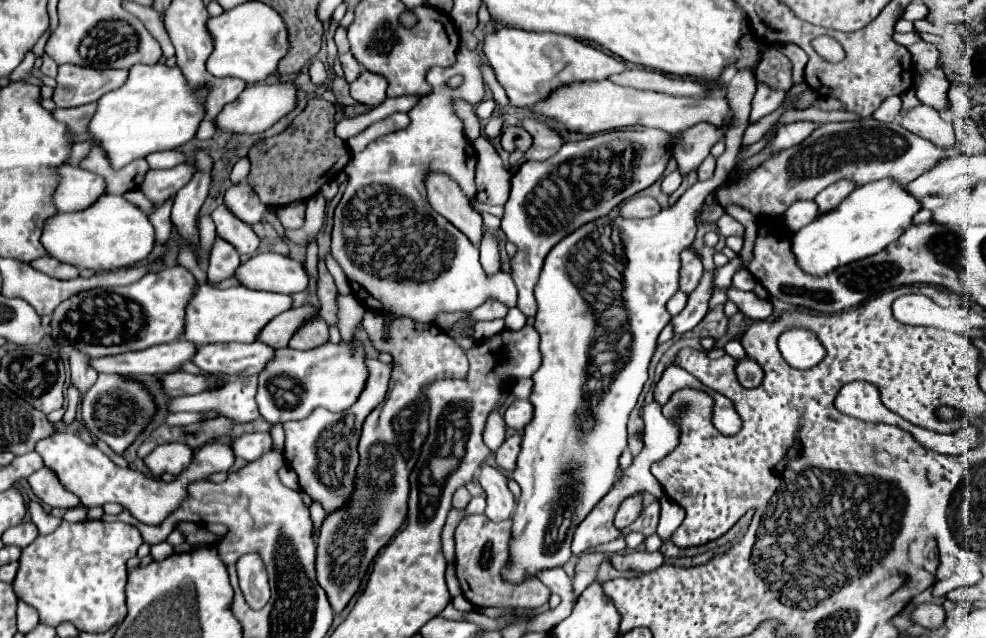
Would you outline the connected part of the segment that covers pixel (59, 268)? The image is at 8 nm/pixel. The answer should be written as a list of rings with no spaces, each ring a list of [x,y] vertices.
[[[38,258],[32,262],[32,266],[52,278],[58,278],[58,280],[72,280],[78,276],[78,268],[72,266],[72,264],[66,264],[66,262],[60,262],[60,260],[54,260],[54,258]]]

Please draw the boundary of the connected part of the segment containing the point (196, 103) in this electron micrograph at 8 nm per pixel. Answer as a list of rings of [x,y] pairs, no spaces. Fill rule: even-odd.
[[[136,64],[130,68],[126,84],[104,94],[88,126],[92,142],[104,148],[114,168],[122,168],[150,152],[174,150],[194,138],[198,124],[204,120],[204,102],[208,86],[190,86],[178,66]]]

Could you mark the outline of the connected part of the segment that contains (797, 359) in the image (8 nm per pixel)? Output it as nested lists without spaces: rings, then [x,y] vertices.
[[[788,328],[778,336],[778,350],[792,368],[806,370],[816,366],[826,350],[814,332],[806,328]]]

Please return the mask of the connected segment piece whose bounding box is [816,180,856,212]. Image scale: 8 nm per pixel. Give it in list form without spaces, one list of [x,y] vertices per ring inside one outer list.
[[[838,180],[838,182],[830,184],[826,190],[822,190],[816,196],[816,204],[820,206],[820,212],[834,210],[854,188],[856,188],[856,184],[852,180]]]

